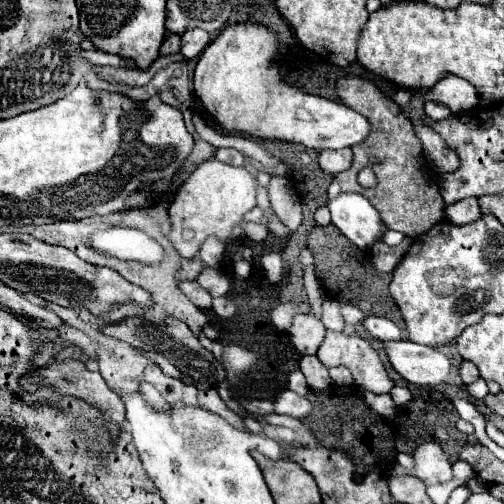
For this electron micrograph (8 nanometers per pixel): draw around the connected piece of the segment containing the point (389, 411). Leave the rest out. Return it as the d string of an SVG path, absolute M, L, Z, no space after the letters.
M362 390L366 404L376 410L380 416L392 416L396 412L396 404L392 402L390 394L374 394L370 390Z

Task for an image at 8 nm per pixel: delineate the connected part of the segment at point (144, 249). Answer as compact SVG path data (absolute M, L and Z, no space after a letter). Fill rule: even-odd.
M112 228L96 232L92 236L92 248L98 252L112 254L120 260L138 260L144 264L156 264L162 256L162 248L156 240L152 240L140 230L130 228Z

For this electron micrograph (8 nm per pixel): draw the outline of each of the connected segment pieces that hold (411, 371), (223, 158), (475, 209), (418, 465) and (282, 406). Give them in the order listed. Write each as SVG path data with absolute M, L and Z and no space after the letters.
M412 340L384 342L392 368L408 382L418 386L440 386L450 378L452 362L442 352Z
M220 148L216 158L218 158L220 162L226 162L226 164L244 166L244 156L242 156L238 150L234 150L234 148Z
M464 198L464 200L454 202L446 208L446 218L458 226L476 222L480 216L482 216L482 212L480 212L476 198Z
M426 442L414 452L414 476L424 484L452 480L452 466L436 442Z
M288 388L282 390L276 396L276 402L274 402L276 414L288 414L292 418L304 418L310 410L312 410L312 404L306 398L300 398L296 392L292 392Z

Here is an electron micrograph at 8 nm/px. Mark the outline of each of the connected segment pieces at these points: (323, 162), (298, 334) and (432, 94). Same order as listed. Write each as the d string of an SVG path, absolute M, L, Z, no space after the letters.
M344 148L344 150L322 150L318 154L318 162L320 162L320 168L324 172L338 174L338 172L350 168L350 164L352 164L352 150L350 148Z
M296 314L288 334L290 334L290 340L292 340L294 348L300 354L316 354L318 346L324 340L326 328L312 314Z
M446 76L444 80L440 80L436 86L433 86L427 94L414 98L440 102L440 104L448 106L452 110L452 114L468 112L478 104L476 88L472 88L468 82L464 82L458 76Z

